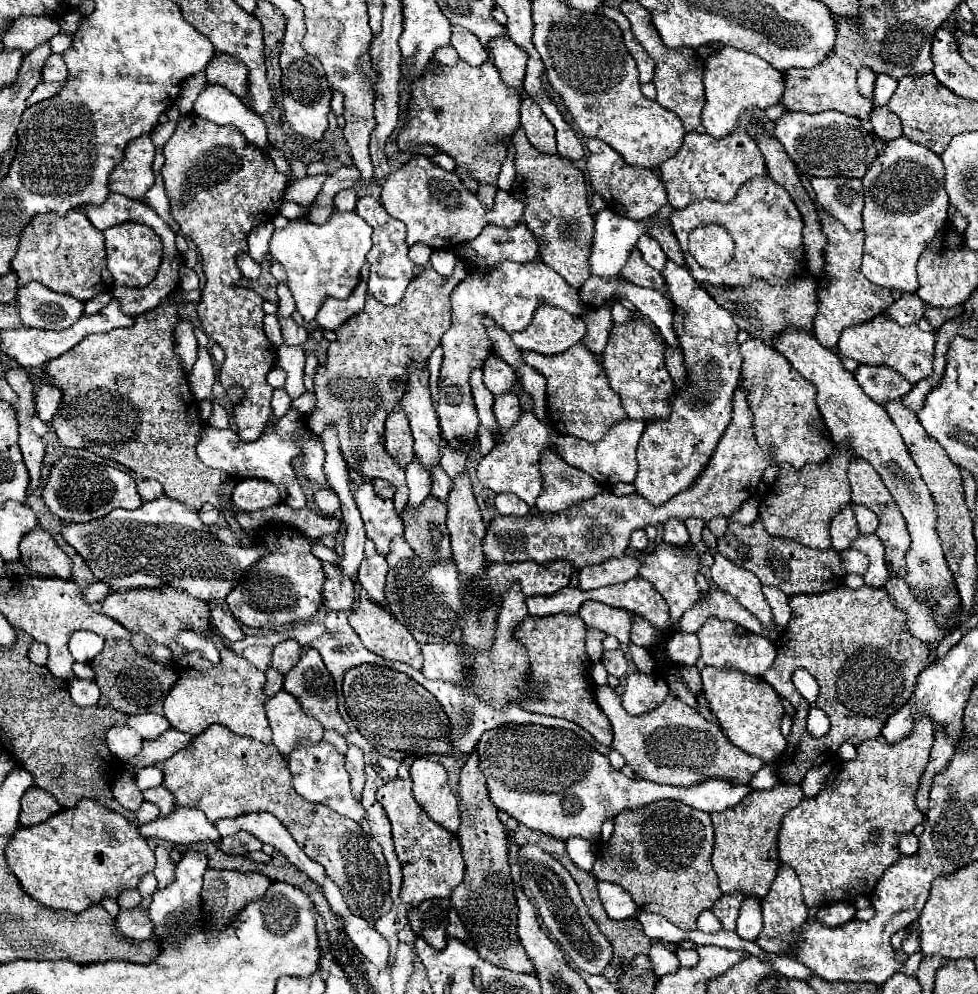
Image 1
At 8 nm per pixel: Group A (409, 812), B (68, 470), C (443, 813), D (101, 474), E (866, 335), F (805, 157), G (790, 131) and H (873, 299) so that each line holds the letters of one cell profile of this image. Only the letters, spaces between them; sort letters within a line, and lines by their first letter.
A
B D
C
E
F G
H

